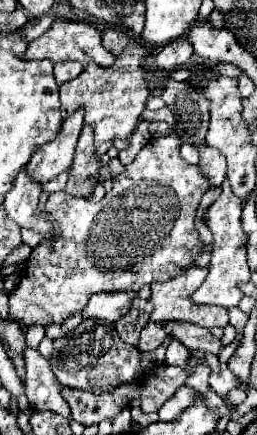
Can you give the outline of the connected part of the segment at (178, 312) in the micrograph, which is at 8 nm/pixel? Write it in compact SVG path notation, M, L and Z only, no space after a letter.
M192 267L182 271L178 277L164 281L164 283L152 283L152 297L150 301L154 303L154 313L152 313L152 321L154 323L162 323L162 321L188 321L188 323L196 323L200 327L212 329L212 327L226 327L228 325L228 309L224 307L208 307L208 305L196 305L190 297L192 293L202 285L202 281L206 279L208 269L204 267Z

